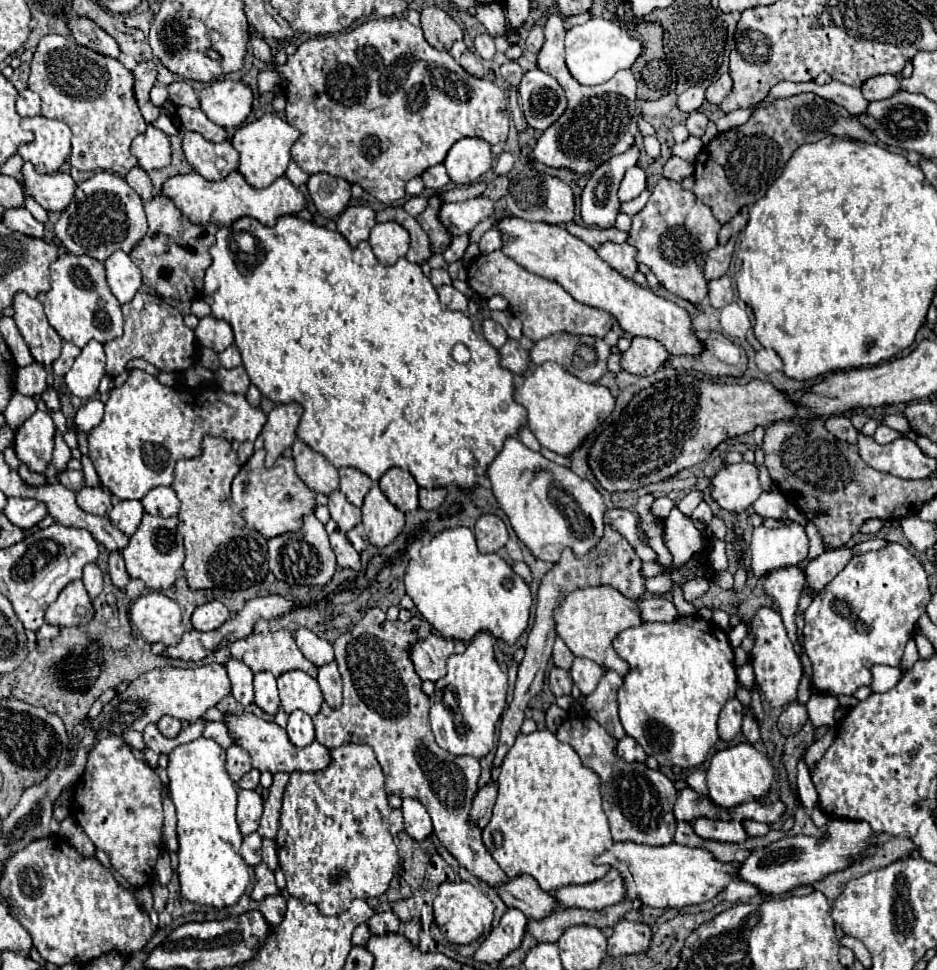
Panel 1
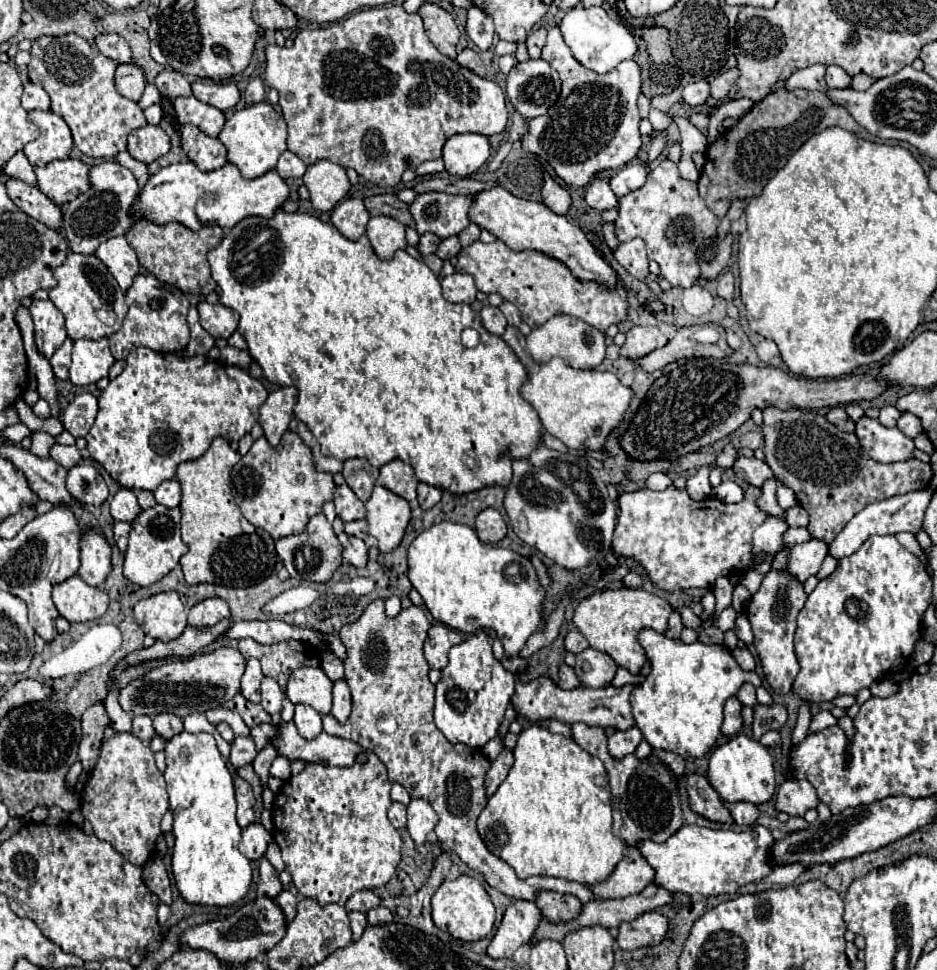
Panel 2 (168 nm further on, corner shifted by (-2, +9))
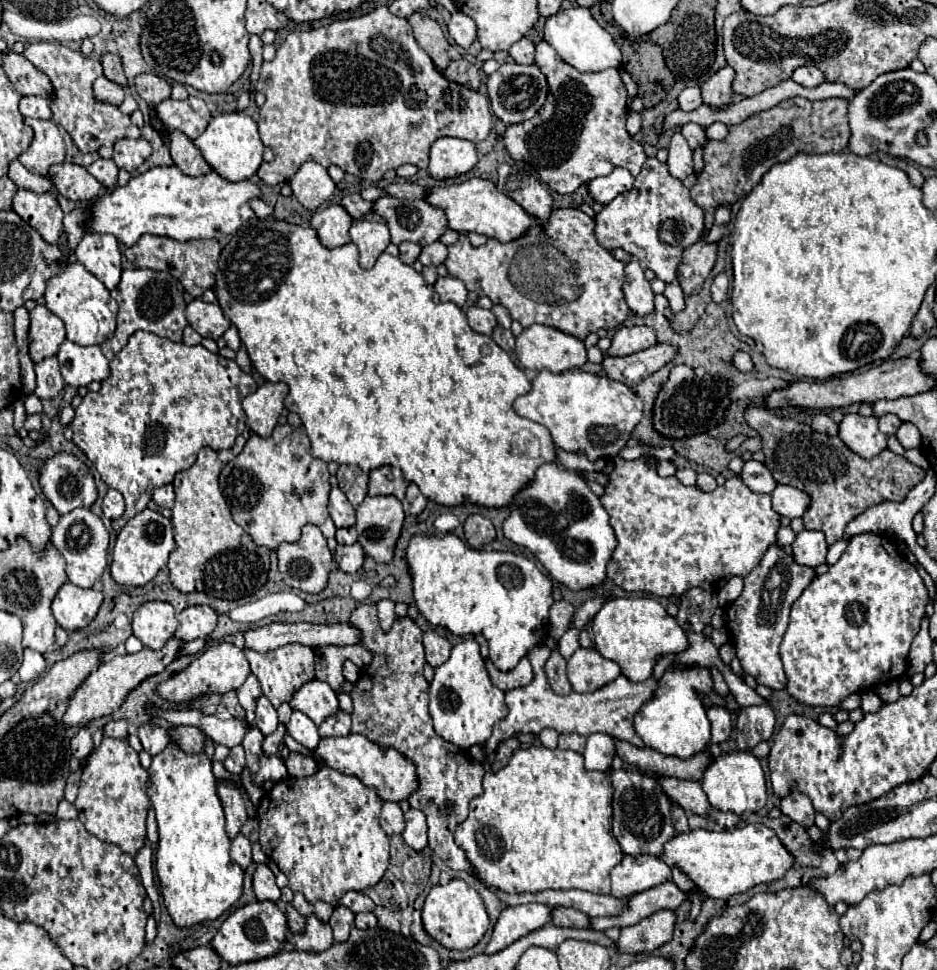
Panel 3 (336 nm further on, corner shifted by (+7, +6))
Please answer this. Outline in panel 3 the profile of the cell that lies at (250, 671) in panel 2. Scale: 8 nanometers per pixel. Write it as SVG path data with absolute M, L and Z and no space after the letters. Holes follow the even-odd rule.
M249 675L247 681L243 683L243 687L237 689L239 703L243 705L243 709L245 709L247 713L255 713L255 703L257 703L257 699L259 699L261 695L263 695L263 691L261 691L261 685L259 685L259 681L257 681L255 675Z

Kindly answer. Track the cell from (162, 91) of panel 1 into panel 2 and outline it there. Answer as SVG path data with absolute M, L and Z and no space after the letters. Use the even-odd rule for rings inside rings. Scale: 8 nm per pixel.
M148 84L146 90L144 90L144 96L142 96L140 102L138 102L138 106L140 106L140 108L148 108L148 106L160 102L160 100L162 100L162 96L158 94L158 88L156 88L154 84Z

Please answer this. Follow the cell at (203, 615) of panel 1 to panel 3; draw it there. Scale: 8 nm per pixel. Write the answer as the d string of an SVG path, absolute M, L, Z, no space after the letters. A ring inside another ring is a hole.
M209 605L187 607L177 615L177 619L181 625L175 631L175 637L179 641L193 641L199 637L207 637L217 625L217 613Z

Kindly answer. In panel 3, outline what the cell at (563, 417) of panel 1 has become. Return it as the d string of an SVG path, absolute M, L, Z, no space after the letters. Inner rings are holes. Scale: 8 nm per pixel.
M569 369L563 373L541 371L537 375L537 379L533 381L533 389L515 399L513 409L525 419L531 419L535 423L545 425L551 431L551 437L557 447L561 447L563 451L569 451L569 453L583 453L589 461L615 459L619 455L619 451L631 439L635 425L643 417L643 401L625 383L613 381L605 375L585 373L581 369Z

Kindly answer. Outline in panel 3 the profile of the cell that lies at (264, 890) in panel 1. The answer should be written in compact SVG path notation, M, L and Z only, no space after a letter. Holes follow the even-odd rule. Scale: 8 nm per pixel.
M257 865L253 875L253 891L259 901L277 901L281 897L281 889L275 883L275 875L267 865Z

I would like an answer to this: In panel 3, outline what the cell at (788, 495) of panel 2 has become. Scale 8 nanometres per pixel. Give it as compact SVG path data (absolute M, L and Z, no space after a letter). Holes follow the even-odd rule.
M777 485L771 493L773 497L773 509L781 517L803 517L805 509L809 507L809 495L801 493L801 489L793 489L791 485Z

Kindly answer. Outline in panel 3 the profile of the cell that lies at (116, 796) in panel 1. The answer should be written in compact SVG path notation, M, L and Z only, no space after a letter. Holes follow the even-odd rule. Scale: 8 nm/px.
M103 737L99 749L91 753L81 775L79 793L75 799L79 821L97 839L115 843L123 853L135 857L145 843L145 817L151 805L147 797L147 779L149 773L139 765L137 751L133 751L127 741Z

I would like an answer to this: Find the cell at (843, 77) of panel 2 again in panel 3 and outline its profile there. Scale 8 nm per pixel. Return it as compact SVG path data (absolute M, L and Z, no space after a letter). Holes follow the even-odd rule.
M799 67L793 71L791 79L803 87L817 87L825 81L823 73L817 67Z

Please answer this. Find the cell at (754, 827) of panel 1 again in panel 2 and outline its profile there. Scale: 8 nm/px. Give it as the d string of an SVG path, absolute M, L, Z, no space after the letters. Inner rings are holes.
M724 802L724 806L730 810L738 826L752 826L760 816L760 810L752 802Z

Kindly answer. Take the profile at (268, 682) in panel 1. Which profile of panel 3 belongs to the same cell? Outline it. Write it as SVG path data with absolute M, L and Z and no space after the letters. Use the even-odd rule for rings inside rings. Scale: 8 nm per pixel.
M261 697L259 701L257 701L257 709L255 709L255 725L259 727L259 731L263 733L263 735L271 735L275 729L277 729L277 725L279 725L279 721L277 721L277 711L275 711L275 707L271 705L271 701L267 699L267 697Z

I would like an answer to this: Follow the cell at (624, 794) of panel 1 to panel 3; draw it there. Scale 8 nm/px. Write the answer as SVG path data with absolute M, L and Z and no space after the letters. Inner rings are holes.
M609 771L607 777L613 783L613 833L627 855L653 855L663 853L663 845L675 837L671 823L671 801L663 793L655 777L639 771ZM645 781L645 783L643 783Z

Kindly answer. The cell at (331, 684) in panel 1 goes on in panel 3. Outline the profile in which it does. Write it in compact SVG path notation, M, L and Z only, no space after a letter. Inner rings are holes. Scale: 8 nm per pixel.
M345 711L331 715L319 725L319 735L325 737L347 737L351 733L351 717Z

